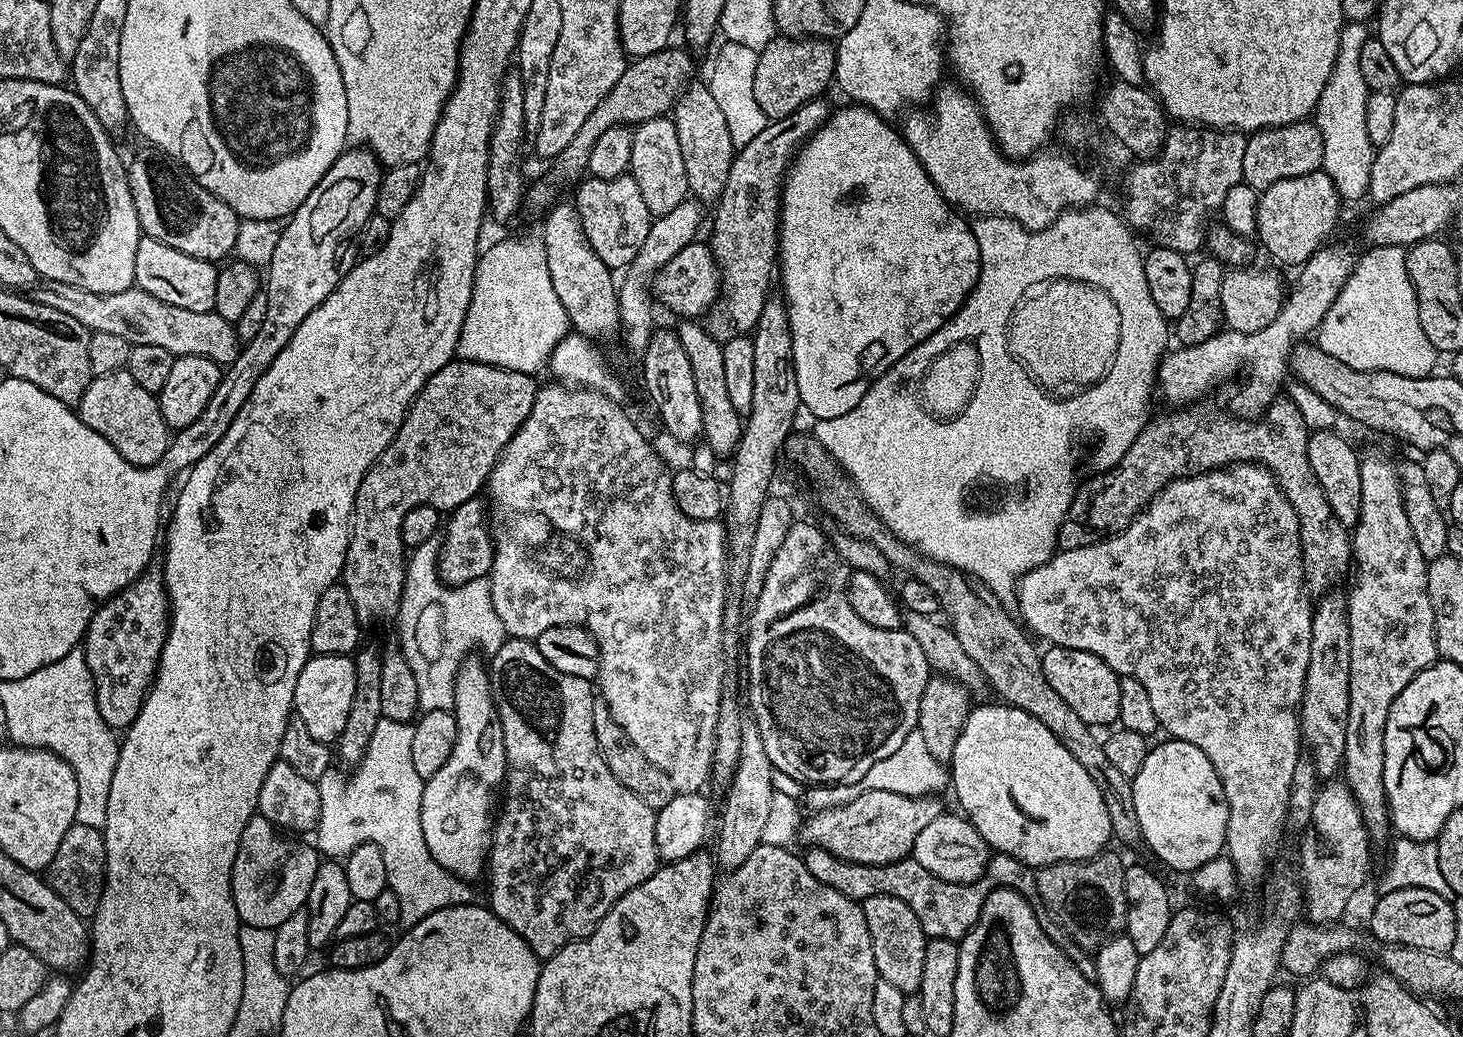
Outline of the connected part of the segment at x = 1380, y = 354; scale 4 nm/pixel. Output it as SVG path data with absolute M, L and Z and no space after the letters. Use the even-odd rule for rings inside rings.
M1372 246L1369 252L1357 259L1352 273L1342 286L1338 298L1334 298L1334 306L1326 314L1315 333L1315 343L1330 358L1338 358L1338 362L1346 362L1359 372L1393 372L1406 378L1422 378L1433 375L1438 359L1434 346L1430 346L1430 338L1422 330L1422 322L1418 322L1418 298L1412 279L1408 277L1408 257L1403 247L1386 248Z

